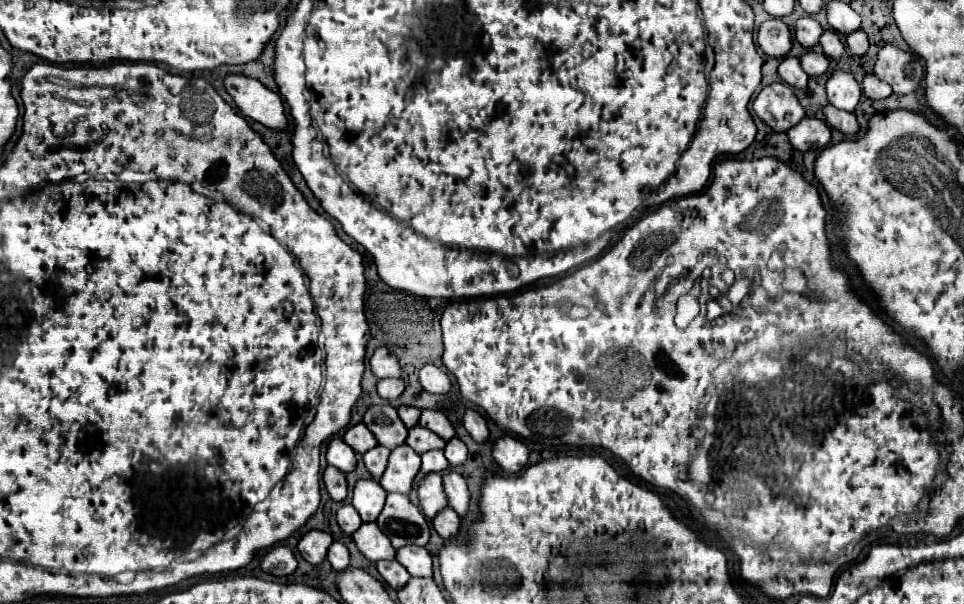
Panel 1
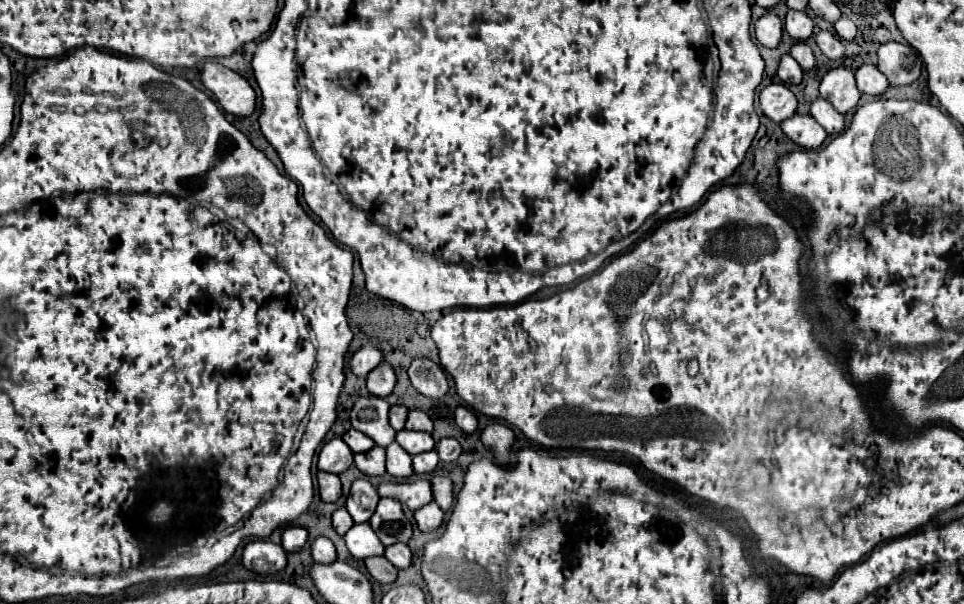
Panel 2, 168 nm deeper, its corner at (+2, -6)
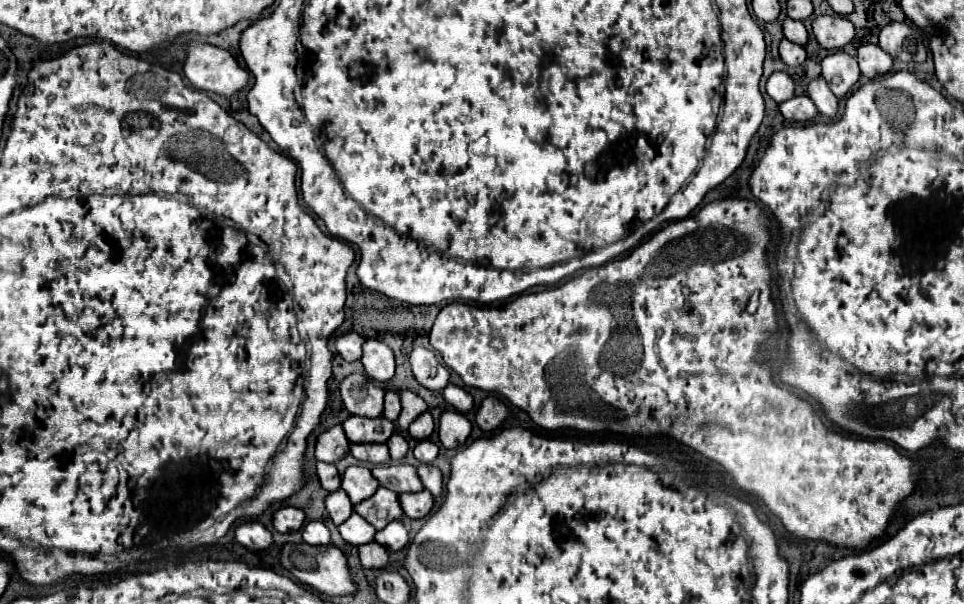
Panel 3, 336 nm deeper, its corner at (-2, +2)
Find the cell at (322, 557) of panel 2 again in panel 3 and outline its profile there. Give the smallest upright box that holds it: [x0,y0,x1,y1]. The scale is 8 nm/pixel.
[303,520,329,546]

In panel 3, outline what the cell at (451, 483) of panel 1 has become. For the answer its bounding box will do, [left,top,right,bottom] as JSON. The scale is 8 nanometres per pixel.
[417,464,443,496]

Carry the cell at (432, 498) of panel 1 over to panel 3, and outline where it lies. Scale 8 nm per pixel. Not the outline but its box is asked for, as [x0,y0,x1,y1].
[371,464,421,492]

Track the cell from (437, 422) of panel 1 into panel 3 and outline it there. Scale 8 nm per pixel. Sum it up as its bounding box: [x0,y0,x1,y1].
[397,390,427,430]

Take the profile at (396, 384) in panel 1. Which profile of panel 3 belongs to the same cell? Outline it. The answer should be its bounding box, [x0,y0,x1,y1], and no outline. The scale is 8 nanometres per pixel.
[361,340,395,382]

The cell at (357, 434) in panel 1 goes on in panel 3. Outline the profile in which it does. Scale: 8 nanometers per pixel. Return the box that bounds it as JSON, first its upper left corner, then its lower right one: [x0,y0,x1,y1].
[343,416,395,442]

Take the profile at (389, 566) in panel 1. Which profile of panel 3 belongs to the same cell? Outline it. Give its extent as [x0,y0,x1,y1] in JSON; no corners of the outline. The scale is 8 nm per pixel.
[357,542,389,570]

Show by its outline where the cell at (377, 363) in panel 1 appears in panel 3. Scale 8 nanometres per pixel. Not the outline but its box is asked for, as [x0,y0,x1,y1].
[335,332,365,362]

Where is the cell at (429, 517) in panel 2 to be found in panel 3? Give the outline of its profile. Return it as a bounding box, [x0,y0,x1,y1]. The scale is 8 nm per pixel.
[399,490,433,518]

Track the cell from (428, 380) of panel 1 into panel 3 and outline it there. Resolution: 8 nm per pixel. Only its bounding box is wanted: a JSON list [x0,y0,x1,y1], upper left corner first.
[409,346,449,390]

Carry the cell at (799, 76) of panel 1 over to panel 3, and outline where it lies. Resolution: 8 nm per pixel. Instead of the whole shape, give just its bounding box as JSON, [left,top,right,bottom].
[779,38,805,66]

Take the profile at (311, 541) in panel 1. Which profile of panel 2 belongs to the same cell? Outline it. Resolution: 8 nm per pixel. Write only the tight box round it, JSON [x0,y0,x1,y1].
[281,526,309,552]

